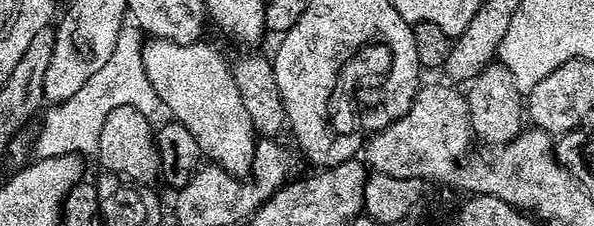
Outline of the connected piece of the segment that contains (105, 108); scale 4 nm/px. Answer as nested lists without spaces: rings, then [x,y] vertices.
[[[133,24],[124,25],[120,32],[115,48],[109,61],[97,71],[95,76],[91,77],[85,83],[81,90],[78,90],[71,99],[65,102],[52,105],[51,109],[45,116],[41,130],[35,142],[35,153],[37,158],[49,159],[57,158],[60,155],[76,154],[78,156],[94,155],[97,151],[99,135],[103,130],[105,119],[112,110],[119,107],[133,107],[143,114],[147,119],[156,119],[157,113],[162,113],[163,107],[161,101],[157,98],[155,88],[151,84],[151,80],[147,80],[147,72],[143,68],[142,48],[145,43],[144,33],[139,27]]]

